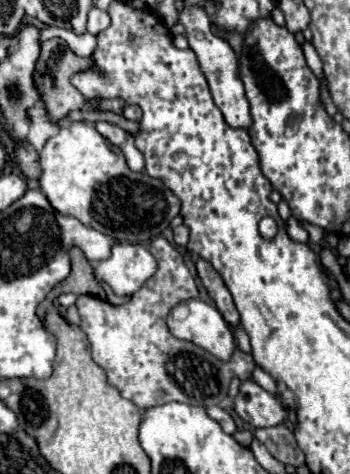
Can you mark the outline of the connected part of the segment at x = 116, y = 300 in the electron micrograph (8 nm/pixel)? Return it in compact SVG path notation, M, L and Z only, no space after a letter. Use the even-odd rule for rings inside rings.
M78 247L70 249L72 273L58 285L60 293L74 293L74 295L94 295L100 299L107 299L112 305L124 305L130 297L118 297L106 283L98 283L92 275L92 265L84 259L84 253ZM106 291L106 293L104 293Z

